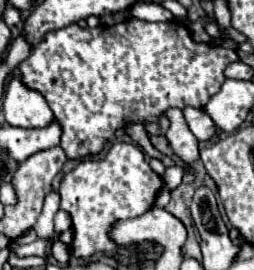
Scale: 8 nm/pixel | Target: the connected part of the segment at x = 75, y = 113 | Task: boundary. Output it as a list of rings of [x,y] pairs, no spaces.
[[[130,18],[114,26],[100,25],[95,28],[80,28],[78,24],[64,30],[48,32],[42,42],[32,48],[30,56],[18,66],[22,82],[44,94],[54,118],[62,124],[64,134],[60,146],[68,158],[80,158],[98,154],[110,136],[128,122],[154,122],[166,108],[196,106],[204,108],[208,100],[220,90],[224,82],[224,68],[236,62],[234,50],[198,44],[188,34],[188,28],[180,22],[140,22]]]

